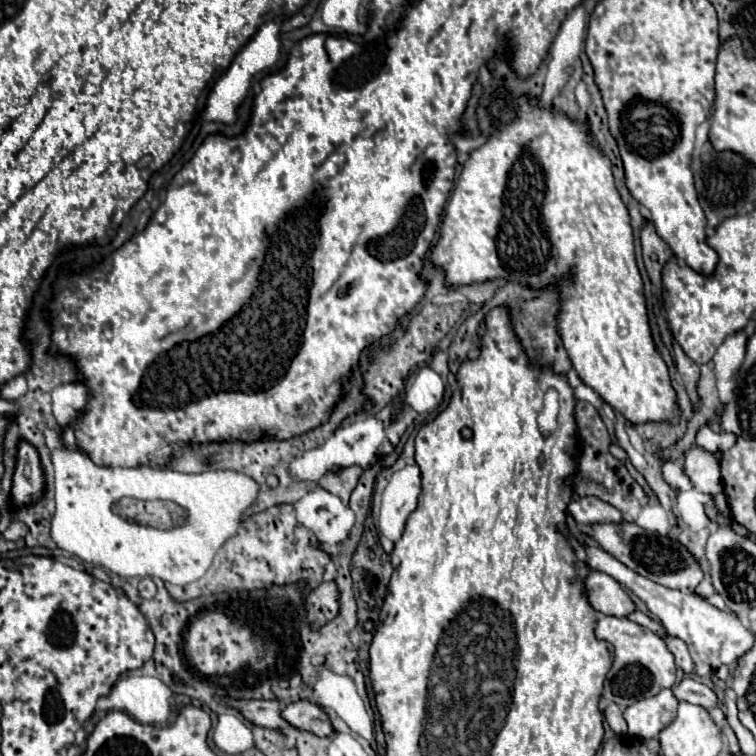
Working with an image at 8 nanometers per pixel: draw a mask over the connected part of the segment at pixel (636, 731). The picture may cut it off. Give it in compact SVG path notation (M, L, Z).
M662 690L652 698L638 700L624 710L628 734L640 740L652 740L676 716L676 698L672 690Z

